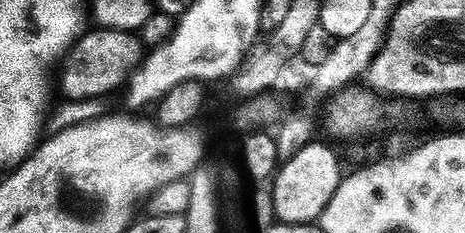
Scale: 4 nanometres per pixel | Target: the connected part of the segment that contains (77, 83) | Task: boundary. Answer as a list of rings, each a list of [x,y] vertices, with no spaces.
[[[102,30],[84,31],[79,39],[71,45],[66,57],[67,65],[63,68],[63,96],[68,100],[93,100],[106,97],[106,92],[111,92],[114,88],[122,89],[130,80],[132,72],[139,67],[141,57],[144,55],[145,48],[140,43],[140,37],[133,32],[122,32],[121,30]]]

